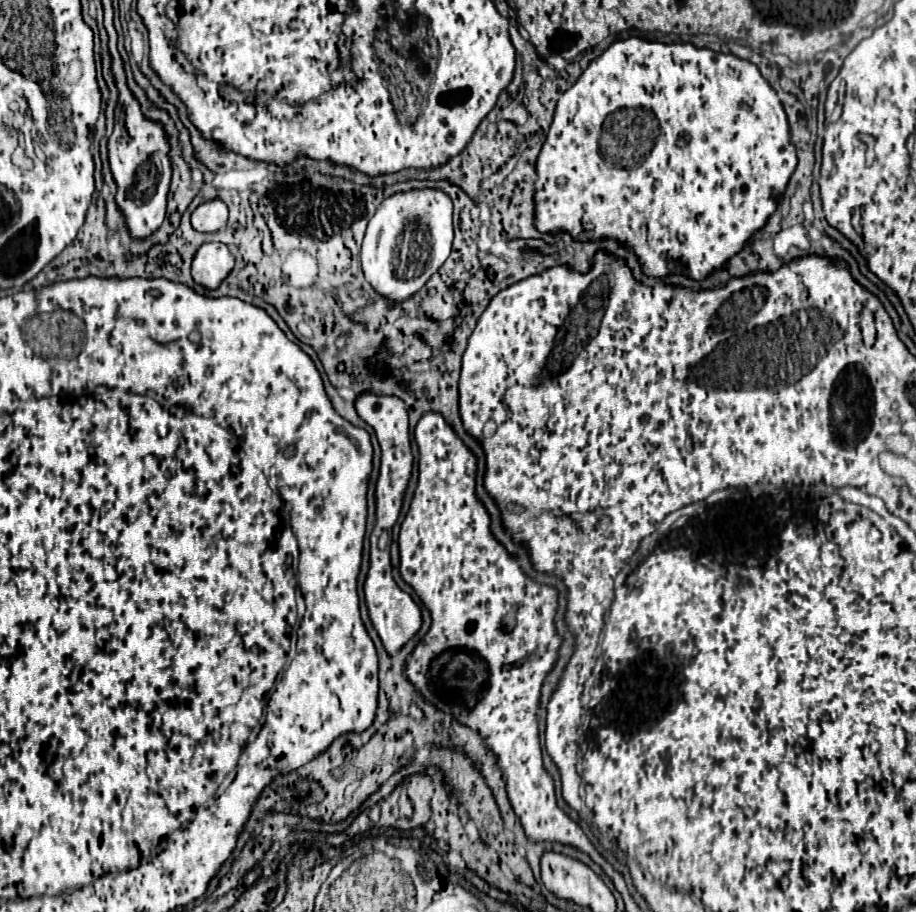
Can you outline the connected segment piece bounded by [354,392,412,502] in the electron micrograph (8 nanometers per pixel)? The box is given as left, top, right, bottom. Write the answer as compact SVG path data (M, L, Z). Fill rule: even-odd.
M362 392L354 400L358 416L370 424L376 432L376 438L382 448L380 476L376 480L376 500L398 500L404 496L406 484L412 474L412 452L410 452L410 434L408 434L408 410L404 400L398 396L376 396L372 392Z

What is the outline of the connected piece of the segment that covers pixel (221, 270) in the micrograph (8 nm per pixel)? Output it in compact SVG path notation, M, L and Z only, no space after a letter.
M206 242L198 248L192 260L192 278L194 282L214 290L234 268L234 256L226 244Z

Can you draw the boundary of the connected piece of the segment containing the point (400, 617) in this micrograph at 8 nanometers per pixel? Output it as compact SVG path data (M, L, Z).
M374 550L372 554L374 556L370 556L370 570L368 570L368 576L364 580L366 606L368 606L368 614L370 614L372 626L376 628L376 632L378 632L386 652L388 654L396 654L420 630L422 614L420 614L420 608L416 606L416 602L406 592L402 592L396 586L396 582L392 578L392 570L390 570L390 556L388 556L388 552L378 552L376 554L376 550Z

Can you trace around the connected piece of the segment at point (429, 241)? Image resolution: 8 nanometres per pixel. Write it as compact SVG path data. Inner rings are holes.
M422 188L388 196L380 202L366 228L362 244L364 276L384 298L402 302L418 292L446 262L452 240L452 200L446 192Z

